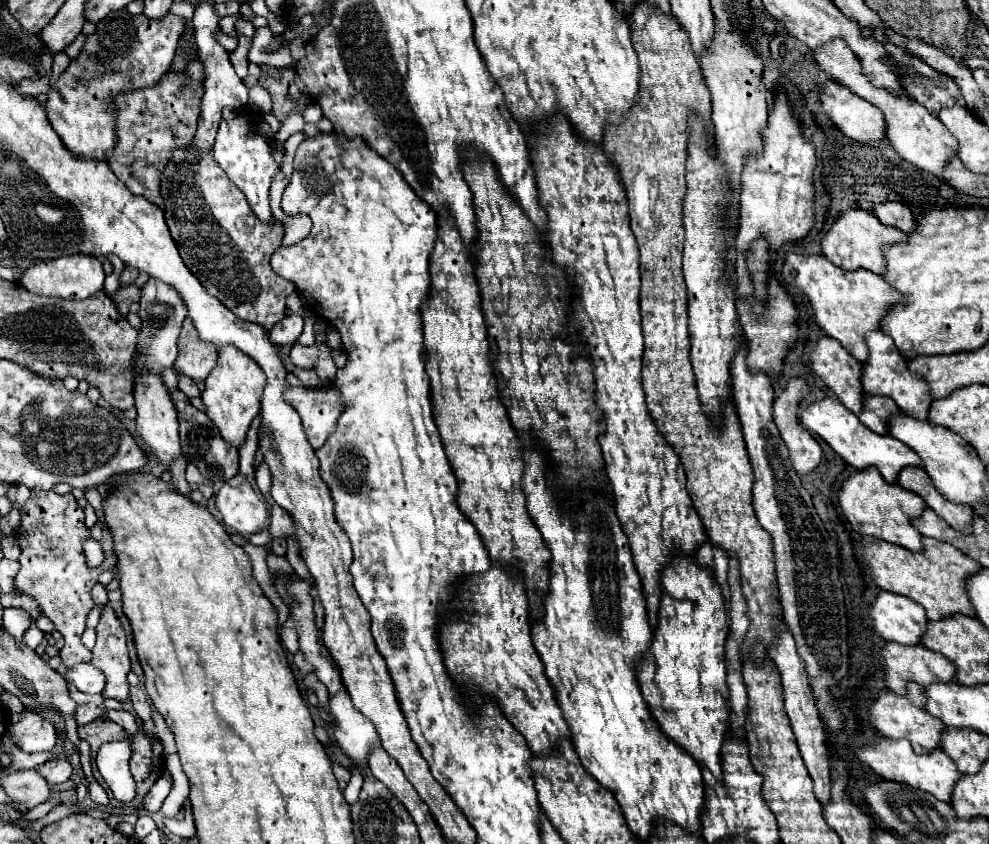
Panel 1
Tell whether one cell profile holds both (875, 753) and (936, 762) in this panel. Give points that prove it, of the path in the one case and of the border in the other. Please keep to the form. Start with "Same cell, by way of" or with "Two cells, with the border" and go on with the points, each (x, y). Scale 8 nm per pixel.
Same cell, by way of (924, 775)

